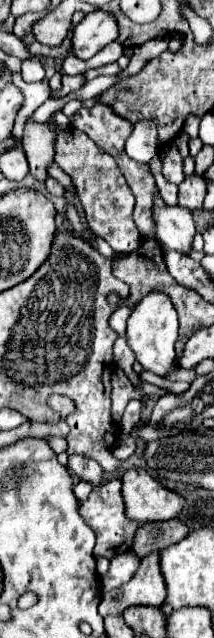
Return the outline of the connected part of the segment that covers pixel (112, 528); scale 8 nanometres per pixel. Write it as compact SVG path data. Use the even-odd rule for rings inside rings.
M113 478L103 482L101 486L93 488L93 492L87 496L87 500L79 502L79 512L85 520L85 524L89 528L93 528L97 544L95 544L95 556L105 556L105 558L113 558L121 548L129 548L135 536L135 530L139 528L139 524L135 524L133 520L125 518L125 504L121 498L121 480Z

